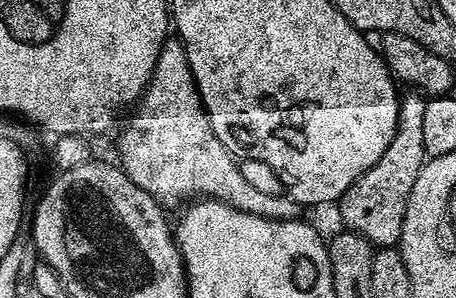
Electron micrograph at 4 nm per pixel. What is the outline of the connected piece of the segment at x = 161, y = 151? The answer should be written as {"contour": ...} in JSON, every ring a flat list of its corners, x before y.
{"contour":[[168,37,164,42,151,79,133,113,135,115,128,120,119,138,117,162,133,180,133,184,145,188,145,192,152,194,160,206,182,207,188,200,206,196,229,204,241,212,262,218,276,218,278,222,300,217,301,207,298,202,286,196,278,198,275,194,258,190,239,171,240,163,236,155,230,154,221,140,217,140,195,87,185,48,178,37]]}

